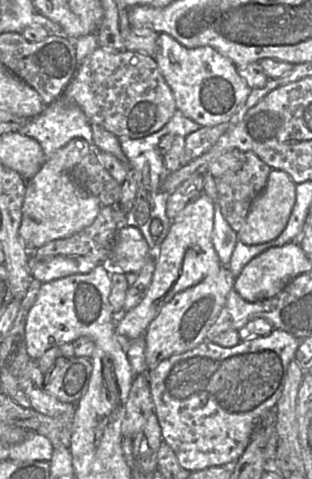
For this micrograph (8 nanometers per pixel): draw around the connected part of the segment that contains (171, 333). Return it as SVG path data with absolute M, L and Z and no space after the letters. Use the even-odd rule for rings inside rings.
M221 266L215 275L208 275L200 283L177 293L150 322L145 333L145 361L148 369L162 360L195 348L205 341L210 327L223 309L228 293L234 288L235 276L228 266Z

